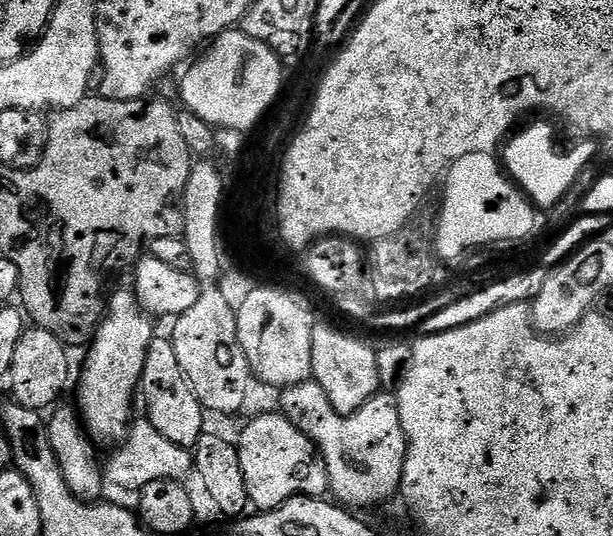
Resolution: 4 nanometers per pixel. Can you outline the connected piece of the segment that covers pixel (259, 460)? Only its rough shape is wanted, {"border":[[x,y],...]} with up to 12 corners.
{"border":[[285,413],[236,442],[250,506],[330,490],[313,438]]}

